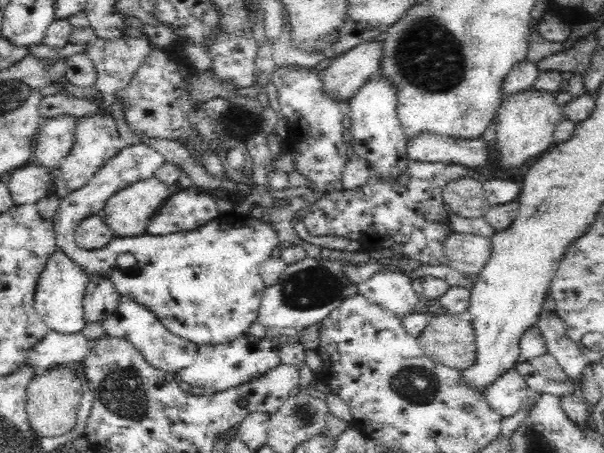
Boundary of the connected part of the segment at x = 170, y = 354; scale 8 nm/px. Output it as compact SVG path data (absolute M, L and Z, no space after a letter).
M121 297L114 313L106 315L102 322L105 334L114 338L124 338L137 348L144 358L158 370L162 370L178 382L188 382L190 386L201 386L208 393L222 392L236 388L260 378L268 370L280 364L280 341L277 337L256 338L249 333L241 334L232 342L217 345L197 345L185 338L177 337L166 329L158 317L138 302Z

